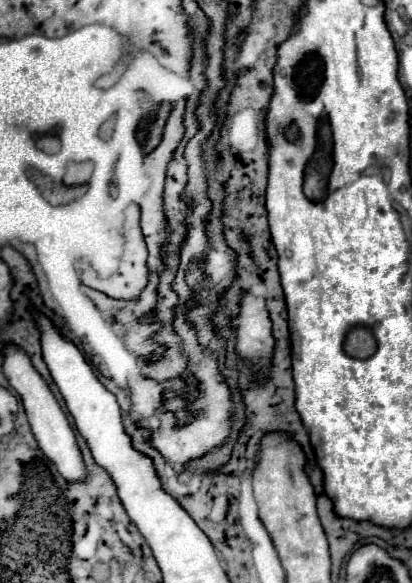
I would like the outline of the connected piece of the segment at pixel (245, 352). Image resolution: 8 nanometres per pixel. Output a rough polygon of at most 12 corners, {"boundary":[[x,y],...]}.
{"boundary":[[241,300],[237,350],[257,366],[273,356],[271,320],[265,300]]}

